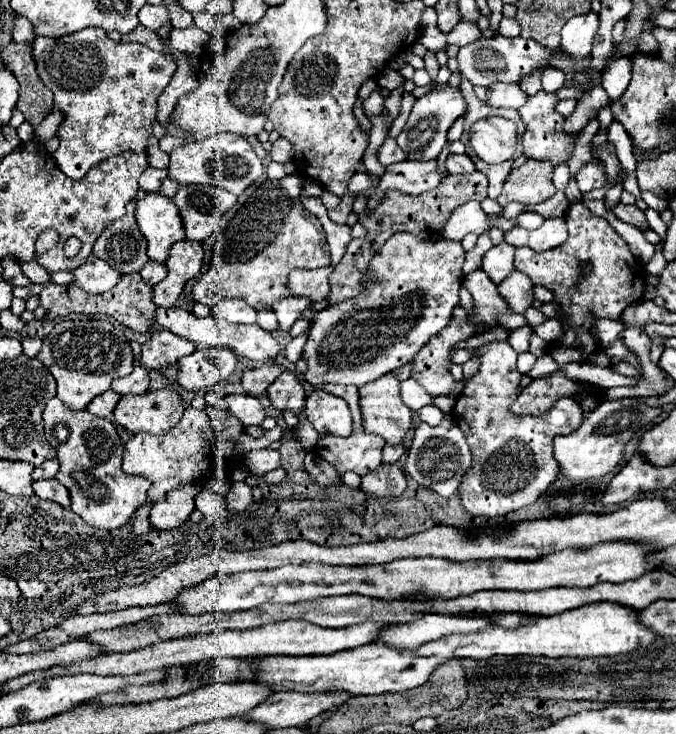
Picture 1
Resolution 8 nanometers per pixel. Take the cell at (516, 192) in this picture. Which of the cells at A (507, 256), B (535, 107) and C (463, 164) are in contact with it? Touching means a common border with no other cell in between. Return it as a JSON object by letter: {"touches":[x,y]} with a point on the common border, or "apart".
{"A":"apart","B":{"touches":[542,160]},"C":"apart"}

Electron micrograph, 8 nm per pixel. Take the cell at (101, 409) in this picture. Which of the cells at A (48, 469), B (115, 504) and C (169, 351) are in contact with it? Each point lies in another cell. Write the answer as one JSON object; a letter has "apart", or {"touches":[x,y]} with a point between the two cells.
{"A":"apart","B":{"touches":[97,415]},"C":"apart"}

